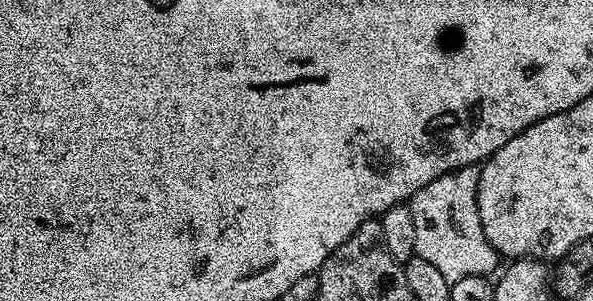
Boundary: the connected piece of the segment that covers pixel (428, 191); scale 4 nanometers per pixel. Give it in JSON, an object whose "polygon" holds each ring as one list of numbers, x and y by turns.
{"polygon":[[476,166,447,172,442,174,442,178,434,178,434,182,430,182,430,186,422,186,422,190,415,192,410,201,414,214,416,255,426,258,426,262,432,263,449,284,458,282,458,278,467,276,491,277,497,271,498,254,494,250,494,246,490,246,490,242,486,242,486,234,482,234,482,218,478,218,476,187,479,177,480,170]]}

